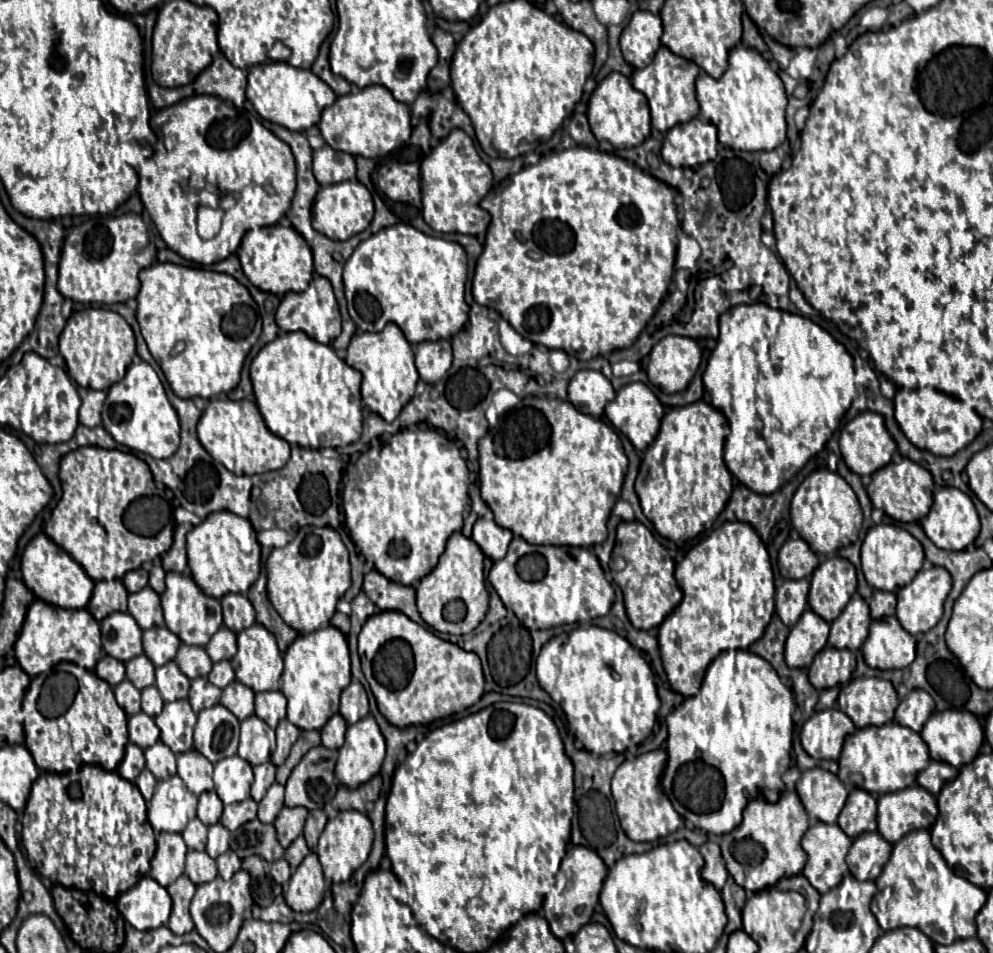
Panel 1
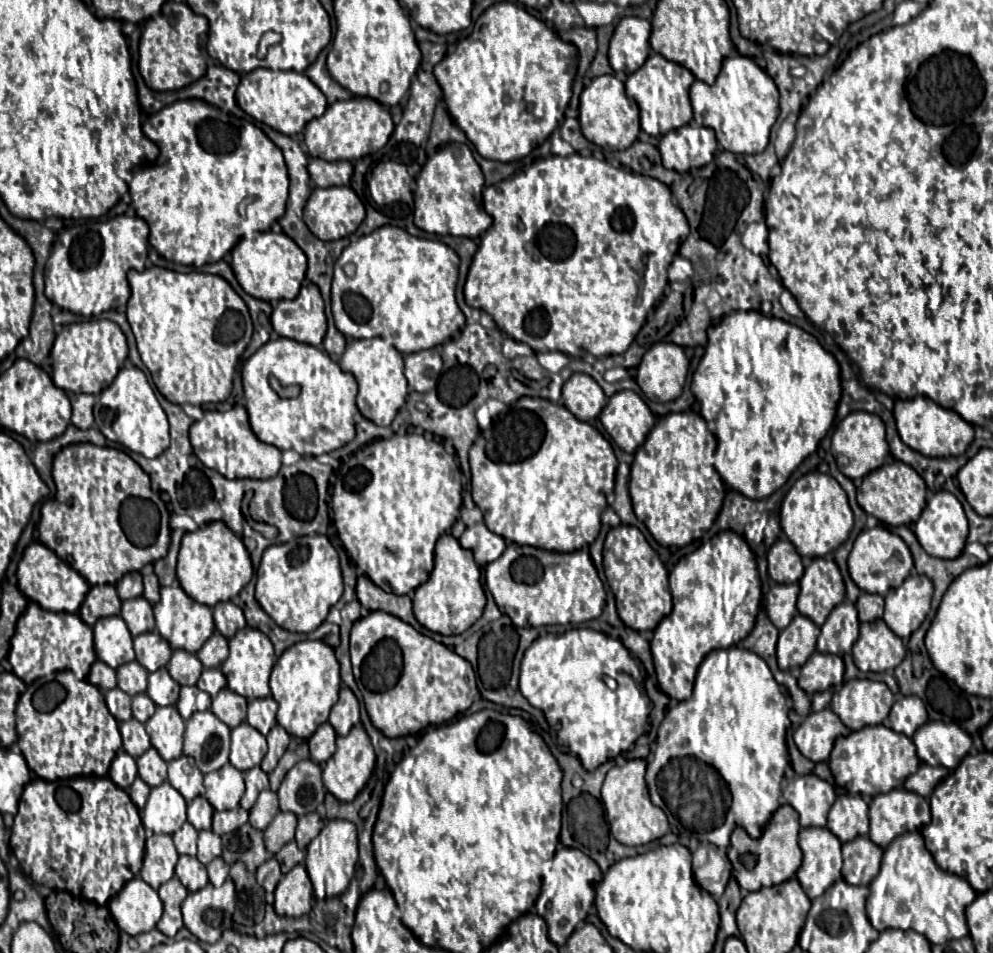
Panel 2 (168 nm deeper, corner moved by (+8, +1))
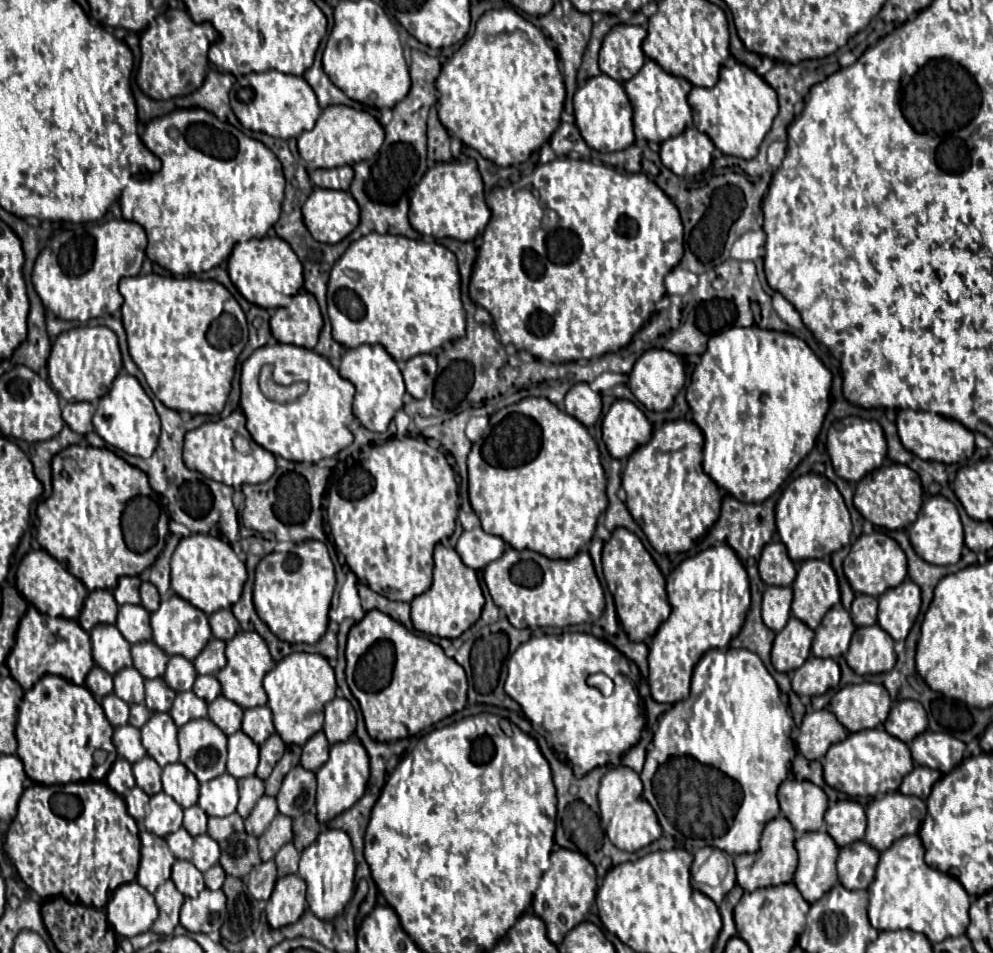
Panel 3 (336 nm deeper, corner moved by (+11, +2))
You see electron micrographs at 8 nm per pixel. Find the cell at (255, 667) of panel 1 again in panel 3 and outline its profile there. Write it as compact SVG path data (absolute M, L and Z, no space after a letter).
M238 631L230 641L226 641L226 667L222 667L216 679L222 685L222 695L238 703L242 709L266 705L266 691L262 687L264 675L274 667L268 645L254 631Z

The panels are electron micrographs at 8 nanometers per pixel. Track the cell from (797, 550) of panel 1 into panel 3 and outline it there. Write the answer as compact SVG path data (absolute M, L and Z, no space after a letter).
M772 541L764 547L760 561L758 561L758 571L764 583L768 585L792 585L794 577L796 577L796 569L792 559L786 553L784 543L780 541Z

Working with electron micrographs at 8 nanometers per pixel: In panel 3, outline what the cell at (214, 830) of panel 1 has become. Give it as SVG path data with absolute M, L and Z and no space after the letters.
M198 835L198 837L194 837L194 839L196 839L196 843L194 843L192 863L194 863L200 871L206 871L208 867L212 867L212 865L218 863L220 847L218 847L218 843L216 843L210 835Z

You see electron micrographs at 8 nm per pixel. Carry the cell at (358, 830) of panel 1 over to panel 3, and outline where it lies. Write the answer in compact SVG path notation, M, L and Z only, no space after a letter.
M326 829L318 839L302 851L298 875L306 881L306 901L308 909L320 919L332 919L344 911L344 905L350 901L355 889L356 859L352 843L346 831Z

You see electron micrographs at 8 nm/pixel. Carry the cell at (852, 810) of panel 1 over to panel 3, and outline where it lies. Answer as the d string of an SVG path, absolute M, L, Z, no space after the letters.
M838 801L826 811L826 831L838 847L860 841L866 833L866 813L858 801Z

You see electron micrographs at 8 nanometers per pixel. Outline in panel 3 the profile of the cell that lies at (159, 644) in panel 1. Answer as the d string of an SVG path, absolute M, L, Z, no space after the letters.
M154 641L134 643L132 645L132 659L134 659L134 667L146 679L162 677L166 671L166 663L168 663L168 655Z

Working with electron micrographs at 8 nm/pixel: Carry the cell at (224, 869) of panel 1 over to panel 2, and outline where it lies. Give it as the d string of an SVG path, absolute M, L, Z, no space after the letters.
M215 858L213 862L207 864L207 872L209 872L209 882L213 886L221 886L229 876L229 864L225 864L221 858Z

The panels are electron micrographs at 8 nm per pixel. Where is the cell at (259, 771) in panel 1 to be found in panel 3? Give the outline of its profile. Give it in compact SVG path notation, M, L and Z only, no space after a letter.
M256 775L252 777L244 777L244 779L238 779L240 783L240 803L238 803L238 813L242 819L246 819L254 807L254 803L264 795L264 781L258 779Z

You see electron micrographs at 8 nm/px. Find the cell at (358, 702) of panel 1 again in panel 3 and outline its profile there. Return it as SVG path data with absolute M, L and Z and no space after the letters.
M336 697L334 701L324 705L324 733L330 743L338 743L354 735L356 729L356 711L346 697Z

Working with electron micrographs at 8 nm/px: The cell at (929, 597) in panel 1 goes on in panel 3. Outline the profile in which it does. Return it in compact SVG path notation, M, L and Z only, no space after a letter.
M910 579L884 591L878 599L878 625L884 627L884 631L888 631L894 641L906 639L918 613L920 587Z

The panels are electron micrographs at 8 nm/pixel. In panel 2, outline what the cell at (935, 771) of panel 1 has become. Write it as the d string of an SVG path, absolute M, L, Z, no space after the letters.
M921 764L919 770L915 774L911 774L907 780L905 780L905 788L923 796L923 798L929 798L929 794L933 792L933 788L949 774L947 768L943 766L929 766L929 764Z

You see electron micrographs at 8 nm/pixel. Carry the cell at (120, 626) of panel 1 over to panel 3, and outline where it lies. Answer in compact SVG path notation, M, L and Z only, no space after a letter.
M96 625L90 631L92 637L92 657L98 667L114 675L124 667L132 667L130 643L118 631L116 625Z

